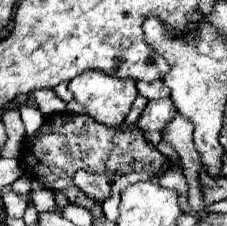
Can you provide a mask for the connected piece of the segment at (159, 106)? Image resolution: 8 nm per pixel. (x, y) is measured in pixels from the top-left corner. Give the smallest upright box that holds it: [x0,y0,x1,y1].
[138,98,176,132]

